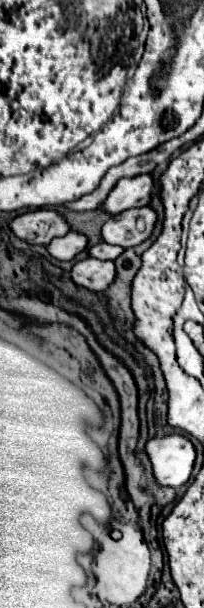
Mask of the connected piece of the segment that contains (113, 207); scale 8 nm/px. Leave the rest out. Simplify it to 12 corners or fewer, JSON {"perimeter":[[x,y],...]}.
{"perimeter":[[153,176],[121,178],[103,208],[119,214],[149,206]]}

